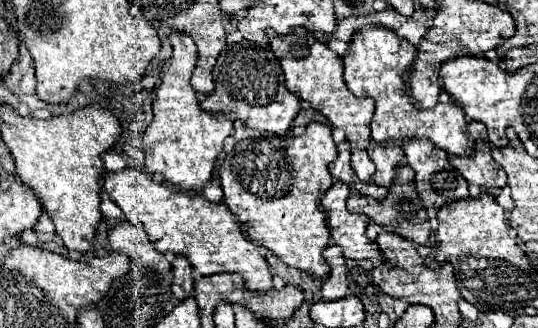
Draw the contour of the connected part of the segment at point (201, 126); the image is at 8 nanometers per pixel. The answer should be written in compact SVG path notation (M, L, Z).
M172 32L170 36L174 54L166 62L158 88L152 94L154 120L144 134L144 152L148 174L158 174L164 182L172 184L182 192L202 194L204 186L212 180L216 158L224 148L224 140L234 130L236 116L232 114L208 114L200 108L196 92L190 86L192 70L196 68L196 44L190 36Z

